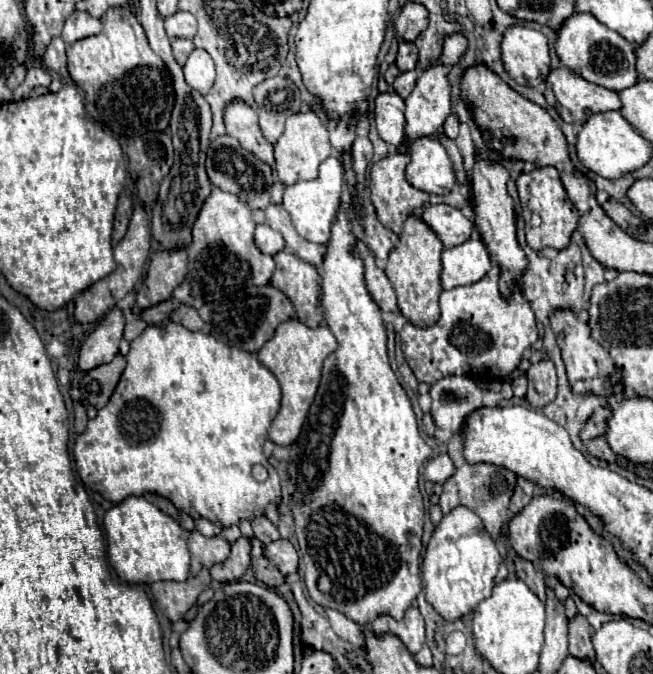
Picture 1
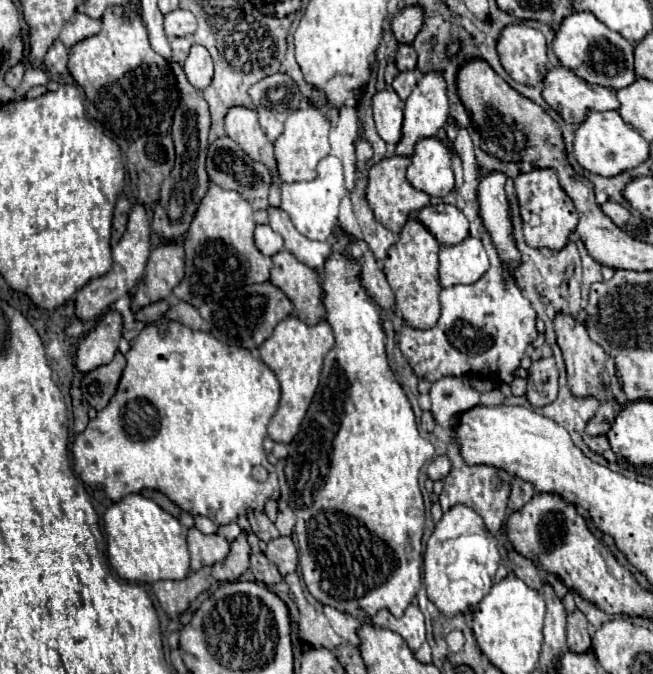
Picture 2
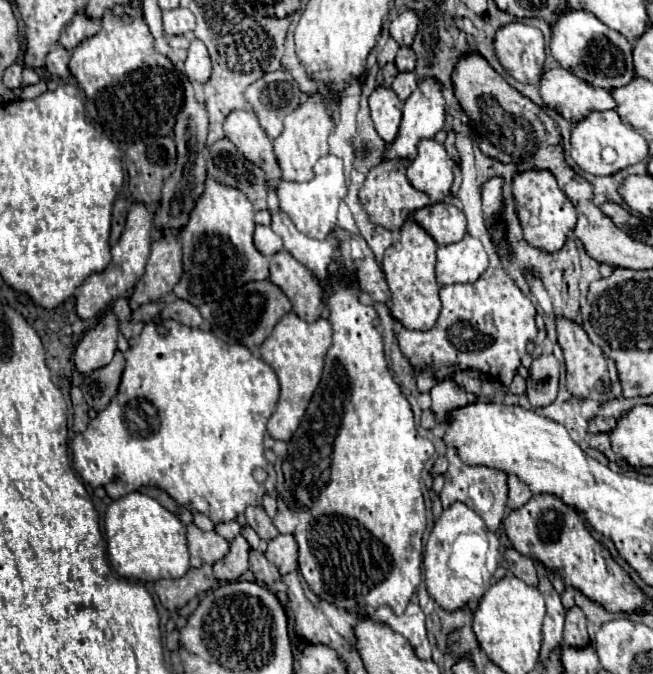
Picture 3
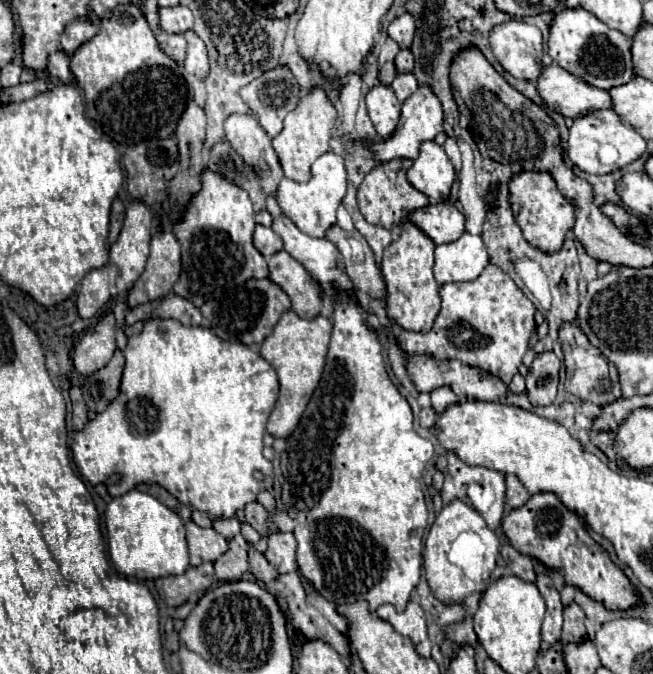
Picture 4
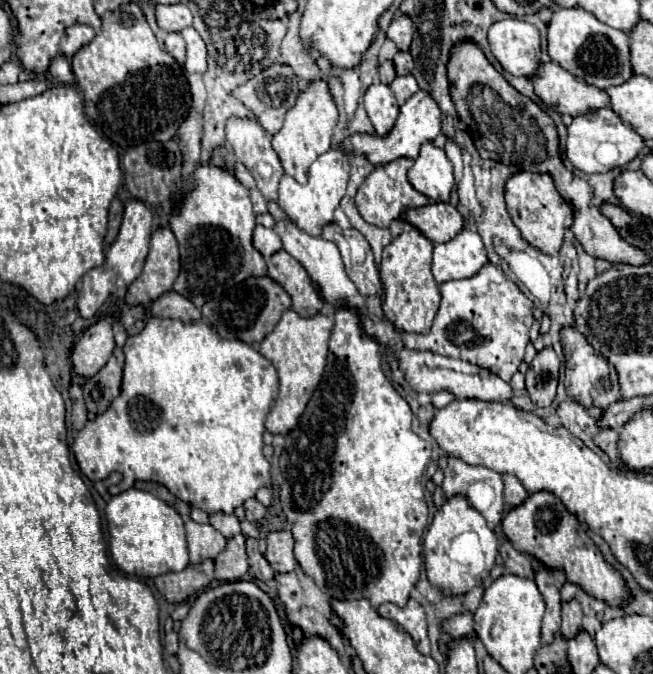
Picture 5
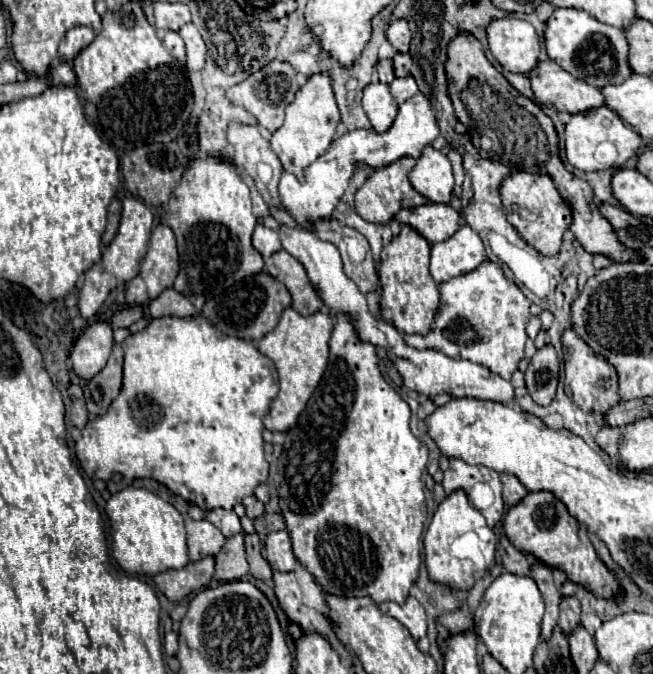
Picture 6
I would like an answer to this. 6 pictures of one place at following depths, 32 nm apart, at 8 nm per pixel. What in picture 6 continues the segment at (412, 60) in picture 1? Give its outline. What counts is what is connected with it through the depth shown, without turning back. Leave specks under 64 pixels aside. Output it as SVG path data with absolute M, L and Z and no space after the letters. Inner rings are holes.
M396 54L394 58L392 58L392 62L394 62L394 72L396 72L396 76L408 76L410 74L410 68L412 68L412 58L410 58L410 54Z

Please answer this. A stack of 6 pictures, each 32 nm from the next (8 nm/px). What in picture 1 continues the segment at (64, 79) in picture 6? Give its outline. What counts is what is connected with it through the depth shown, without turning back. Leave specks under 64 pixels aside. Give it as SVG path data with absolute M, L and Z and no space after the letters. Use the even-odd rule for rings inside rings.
M56 36L48 44L48 48L44 52L44 62L46 62L46 66L50 70L54 70L54 72L62 72L64 70L64 66L66 66L66 54L64 54L64 50L66 50L66 42L62 40L62 36Z

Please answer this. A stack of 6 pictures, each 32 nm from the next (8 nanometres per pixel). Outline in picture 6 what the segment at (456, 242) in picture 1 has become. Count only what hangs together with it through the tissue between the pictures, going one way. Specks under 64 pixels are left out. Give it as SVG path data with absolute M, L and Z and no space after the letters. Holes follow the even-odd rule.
M432 202L416 208L404 208L396 214L396 220L402 224L410 224L430 244L452 238L462 224L460 214L450 204L432 204Z

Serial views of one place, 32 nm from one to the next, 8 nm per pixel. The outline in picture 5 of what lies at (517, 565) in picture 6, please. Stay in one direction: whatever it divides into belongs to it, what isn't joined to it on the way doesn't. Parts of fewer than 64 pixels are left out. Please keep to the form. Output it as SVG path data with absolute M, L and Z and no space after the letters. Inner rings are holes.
M510 542L500 544L498 550L500 550L500 556L502 556L506 568L508 568L512 574L516 574L516 576L520 576L520 578L530 578L530 580L534 578L534 568L532 568L530 556L526 556L526 554L522 554L522 552L518 552L518 550L514 550Z

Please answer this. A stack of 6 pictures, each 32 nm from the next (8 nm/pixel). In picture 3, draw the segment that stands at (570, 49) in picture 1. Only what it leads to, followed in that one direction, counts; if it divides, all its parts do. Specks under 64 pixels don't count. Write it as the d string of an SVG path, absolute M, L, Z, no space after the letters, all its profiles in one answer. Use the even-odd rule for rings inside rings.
M570 10L562 14L552 28L550 52L558 60L558 64L578 78L586 80L592 86L600 86L606 90L626 86L634 80L634 64L632 64L632 44L616 30L602 24L592 12Z

